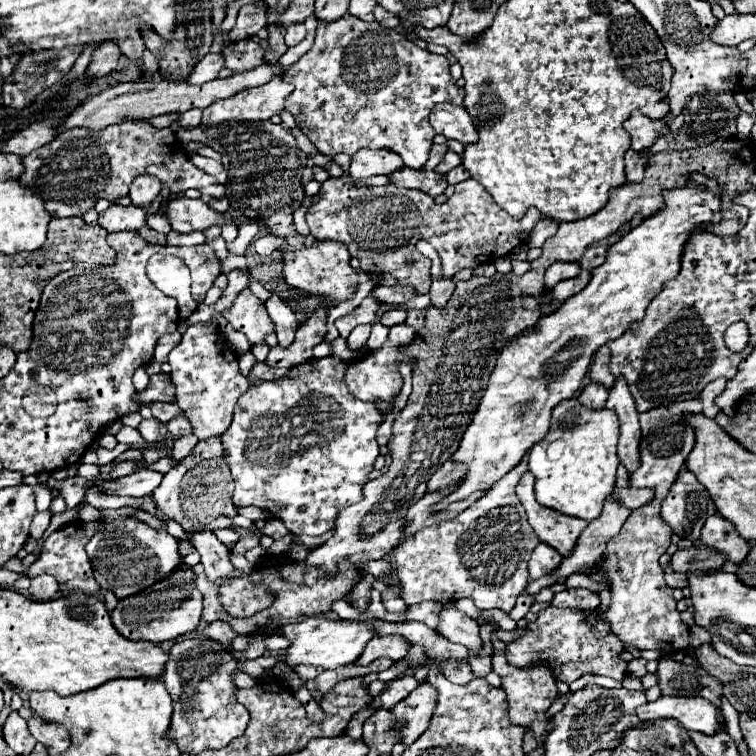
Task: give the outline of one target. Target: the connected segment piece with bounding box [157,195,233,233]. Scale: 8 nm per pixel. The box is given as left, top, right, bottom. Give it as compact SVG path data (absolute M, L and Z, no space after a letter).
M173 197L163 207L159 207L157 213L163 213L171 227L179 233L191 233L191 231L205 231L211 225L223 225L227 221L233 221L229 213L217 213L213 211L203 199L189 199L189 197Z

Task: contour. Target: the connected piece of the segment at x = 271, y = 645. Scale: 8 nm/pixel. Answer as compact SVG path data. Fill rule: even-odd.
M277 633L264 637L264 643L267 649L271 649L271 651L287 649L287 647L291 645L291 641L289 641L289 639L285 639L283 635L277 635Z

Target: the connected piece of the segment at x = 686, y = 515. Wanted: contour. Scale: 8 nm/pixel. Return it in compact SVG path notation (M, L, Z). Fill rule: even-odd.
M681 471L667 497L661 503L663 521L685 539L699 539L707 517L715 515L715 503L709 491L697 481L691 471Z

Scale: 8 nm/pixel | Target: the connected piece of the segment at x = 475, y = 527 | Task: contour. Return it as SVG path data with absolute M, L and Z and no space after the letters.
M523 457L523 461L515 469L511 469L511 473L507 473L501 481L497 481L485 497L475 501L469 509L459 513L455 519L429 525L429 527L421 529L419 533L399 541L399 545L395 547L395 571L401 581L401 589L403 589L401 597L407 605L415 605L415 603L421 603L427 599L457 601L457 599L469 597L475 601L475 607L481 611L483 609L501 609L501 611L509 613L515 607L517 597L529 583L527 563L531 559L533 549L539 545L539 537L527 523L525 509L515 495L515 485L527 471L529 471L527 457Z

